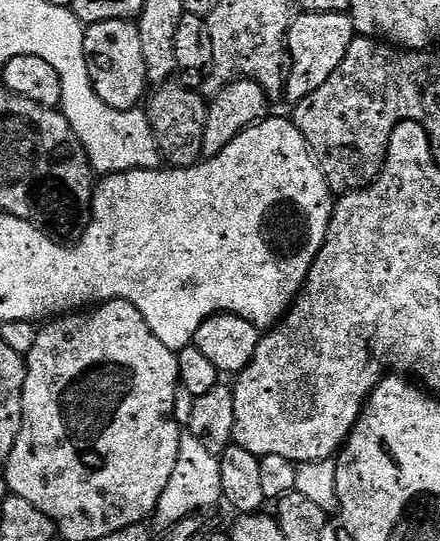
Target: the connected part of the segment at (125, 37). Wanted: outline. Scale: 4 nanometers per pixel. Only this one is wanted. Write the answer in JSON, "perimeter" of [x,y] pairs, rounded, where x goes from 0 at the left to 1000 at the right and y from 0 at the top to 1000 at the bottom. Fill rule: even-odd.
{"perimeter":[[[248,35],[248,43],[211,43],[191,52],[189,78],[193,79],[189,107],[202,124],[211,168],[220,168],[220,176],[239,183],[239,190],[259,201],[309,200],[327,185],[339,165],[314,44],[307,39],[275,35]]]}

